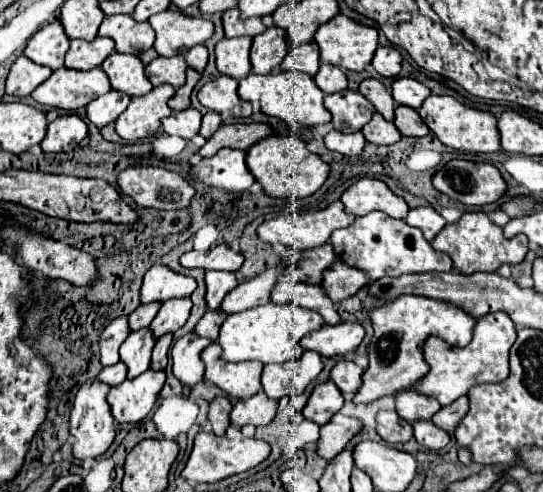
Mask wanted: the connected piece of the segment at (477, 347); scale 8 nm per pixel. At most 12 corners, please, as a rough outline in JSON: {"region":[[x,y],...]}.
{"region":[[476,320],[472,342],[430,336],[430,372],[414,388],[442,406],[510,374],[514,322]]}

